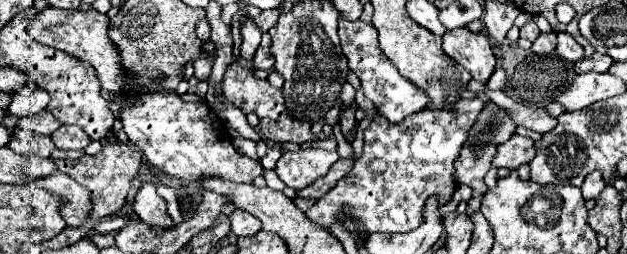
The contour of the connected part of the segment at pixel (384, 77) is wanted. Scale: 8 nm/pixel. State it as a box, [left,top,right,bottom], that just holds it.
[338,17,428,123]

